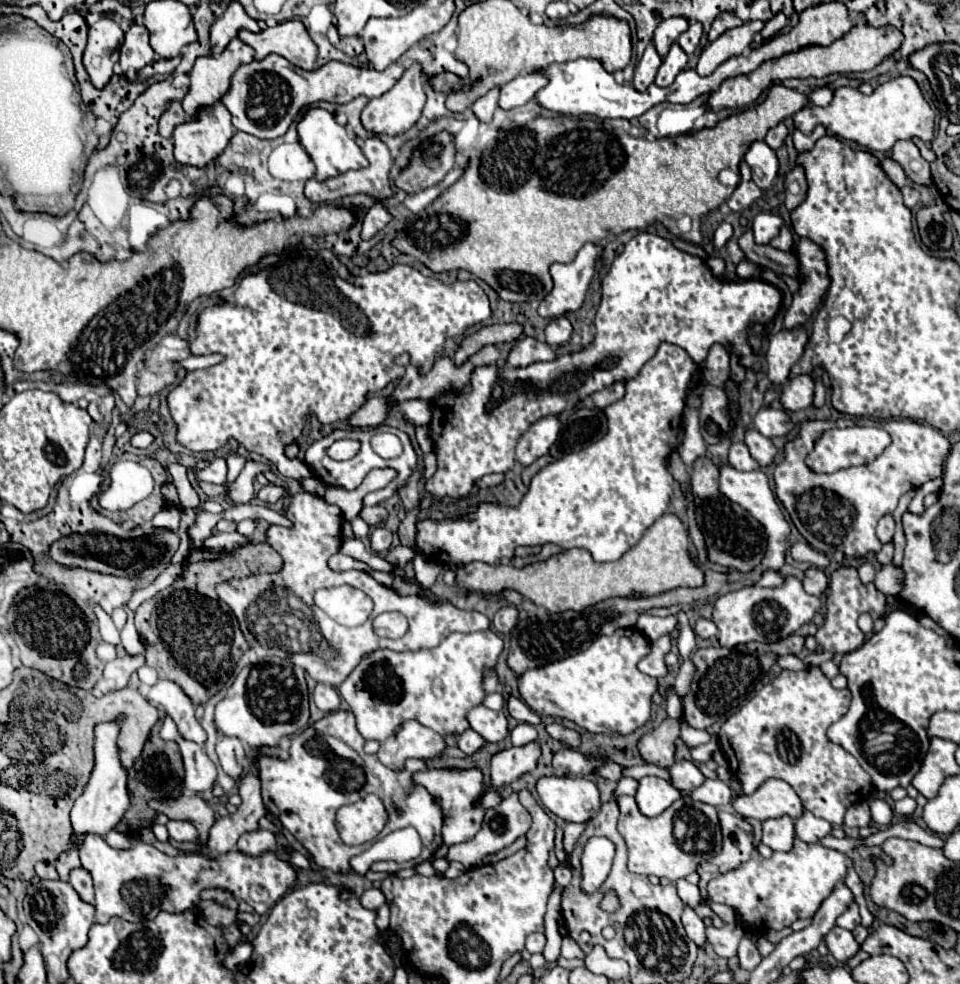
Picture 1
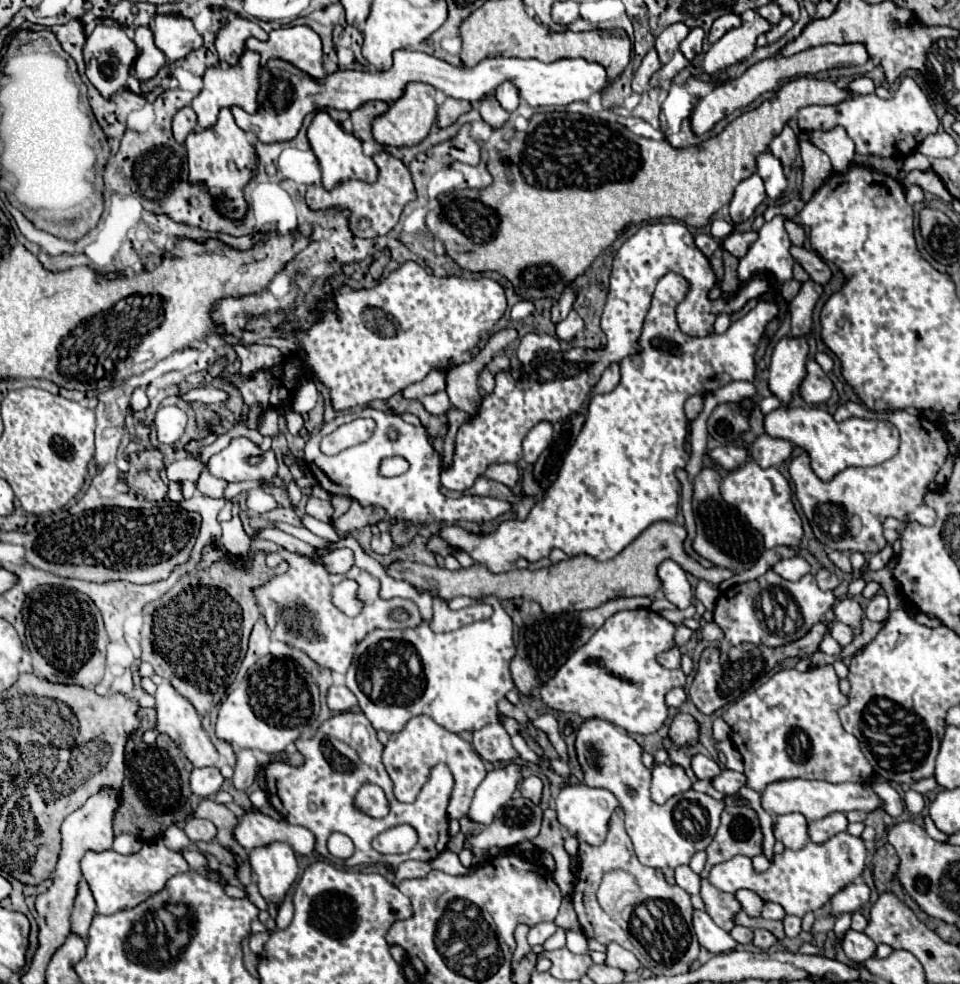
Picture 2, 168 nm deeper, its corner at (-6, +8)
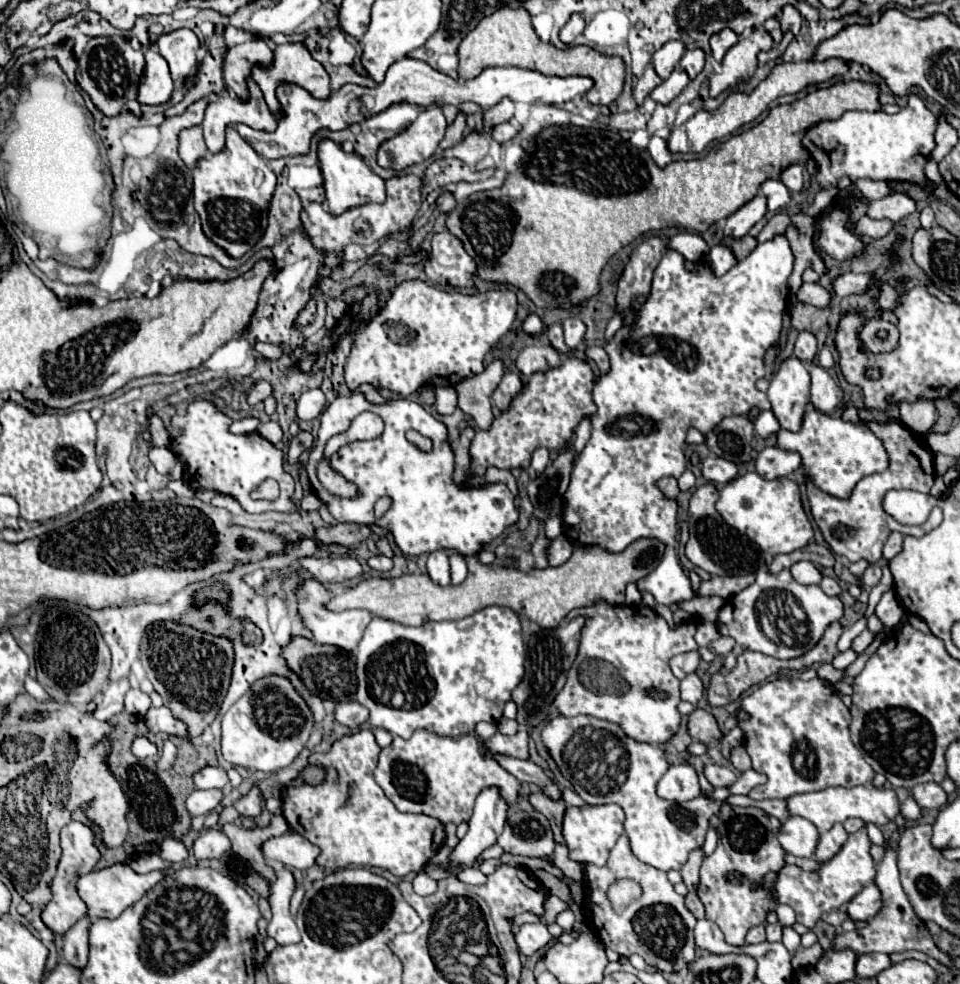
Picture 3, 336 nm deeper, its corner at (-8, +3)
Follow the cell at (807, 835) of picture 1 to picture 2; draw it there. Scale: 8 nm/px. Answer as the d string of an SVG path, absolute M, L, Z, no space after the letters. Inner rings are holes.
M831 813L819 821L811 821L809 823L809 837L815 841L815 843L823 843L827 841L829 837L841 833L847 829L847 817L843 813Z

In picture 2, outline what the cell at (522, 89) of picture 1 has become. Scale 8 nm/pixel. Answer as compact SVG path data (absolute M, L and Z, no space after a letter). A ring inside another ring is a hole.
M511 81L501 83L501 85L497 87L497 91L495 91L495 97L499 99L501 107L507 109L509 113L515 111L517 105L519 105L519 101L521 101L521 97L519 97L519 93L517 93L517 87L515 87Z

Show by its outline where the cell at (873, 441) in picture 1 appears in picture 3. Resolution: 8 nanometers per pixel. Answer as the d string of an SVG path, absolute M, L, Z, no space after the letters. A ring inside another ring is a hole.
M815 408L807 410L803 418L803 428L799 432L779 430L777 446L781 450L801 454L805 474L819 490L827 492L833 498L849 498L861 478L883 472L889 466L889 458L881 440L869 430L867 424L833 418Z

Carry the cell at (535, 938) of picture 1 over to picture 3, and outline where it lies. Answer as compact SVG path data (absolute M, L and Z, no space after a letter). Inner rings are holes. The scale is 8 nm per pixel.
M535 922L535 924L523 924L519 928L519 932L515 934L515 942L519 946L519 952L523 956L531 956L537 950L545 948L549 942L553 940L553 936L549 934L547 926L543 922Z

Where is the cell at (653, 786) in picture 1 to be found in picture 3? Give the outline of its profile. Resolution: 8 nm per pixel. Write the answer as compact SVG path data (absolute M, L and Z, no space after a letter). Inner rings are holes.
M691 764L671 766L667 774L657 782L657 794L667 800L693 800L701 794L697 770Z

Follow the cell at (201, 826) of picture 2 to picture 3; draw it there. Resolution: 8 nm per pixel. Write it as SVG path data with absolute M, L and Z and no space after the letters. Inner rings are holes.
M203 830L193 844L193 852L197 860L213 860L221 858L229 846L229 838L221 830Z

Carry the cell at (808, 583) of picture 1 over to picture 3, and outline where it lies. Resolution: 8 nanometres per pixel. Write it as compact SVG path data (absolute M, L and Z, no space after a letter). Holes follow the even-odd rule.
M823 576L823 580L821 580L819 586L823 588L823 592L825 592L827 596L839 596L839 592L841 592L839 582L833 580L833 578L829 578L829 576Z

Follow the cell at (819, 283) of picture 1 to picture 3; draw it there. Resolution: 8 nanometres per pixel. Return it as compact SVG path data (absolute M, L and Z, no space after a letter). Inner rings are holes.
M801 332L797 342L795 342L795 358L799 358L801 362L811 364L813 358L817 354L817 342L815 336L811 332Z

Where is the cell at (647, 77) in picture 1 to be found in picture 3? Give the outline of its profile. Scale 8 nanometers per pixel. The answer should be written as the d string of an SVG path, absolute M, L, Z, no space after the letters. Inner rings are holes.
M647 66L645 74L639 78L637 86L633 88L633 98L635 98L635 102L637 102L639 106L643 106L643 100L645 100L645 98L651 94L651 90L657 88L659 84L661 84L661 78L655 74L653 66Z

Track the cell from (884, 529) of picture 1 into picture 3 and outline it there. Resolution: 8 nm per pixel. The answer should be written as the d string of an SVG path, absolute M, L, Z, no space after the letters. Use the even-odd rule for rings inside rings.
M893 532L889 536L889 540L885 542L885 548L883 548L883 558L885 560L891 560L895 554L899 554L903 548L903 536L899 532Z

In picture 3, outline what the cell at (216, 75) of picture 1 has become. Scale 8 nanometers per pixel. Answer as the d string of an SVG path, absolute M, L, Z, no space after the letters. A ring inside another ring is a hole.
M249 80L249 94L251 94L251 98L247 102L235 102L231 98L219 98L217 102L209 102L201 128L203 128L203 134L205 134L205 144L207 144L211 154L217 154L217 152L221 152L225 148L225 128L227 126L245 124L245 126L249 126L253 130L275 132L277 118L267 110L267 104L263 102L263 94L259 90L259 86L255 86L255 82L251 82L251 80Z

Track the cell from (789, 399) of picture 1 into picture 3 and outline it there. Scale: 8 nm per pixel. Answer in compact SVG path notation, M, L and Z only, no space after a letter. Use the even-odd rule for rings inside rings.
M817 364L809 366L811 372L811 402L821 412L833 412L843 400L843 390L835 384L835 380Z

